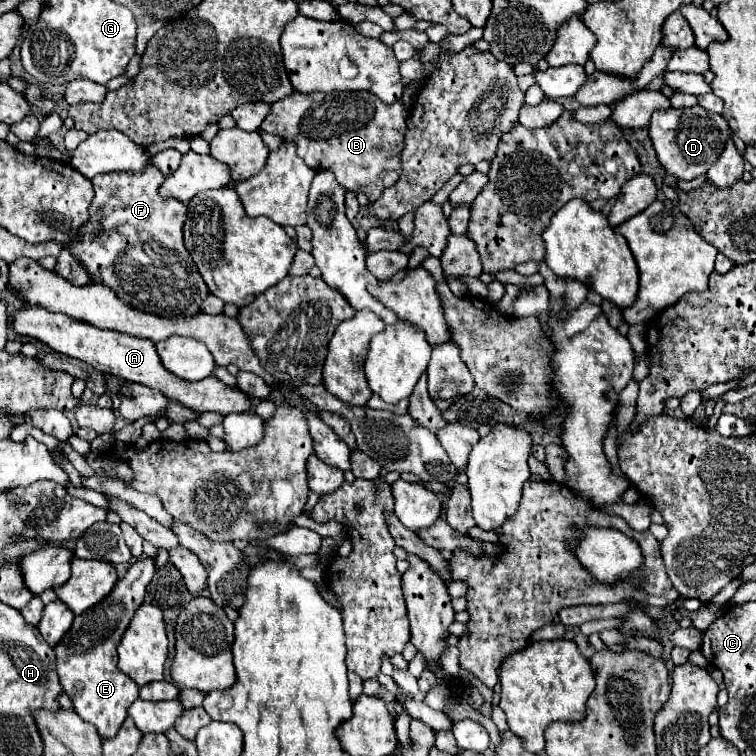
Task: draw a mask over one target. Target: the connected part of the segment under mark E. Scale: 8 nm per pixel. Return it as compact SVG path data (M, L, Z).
M153 558L133 562L109 596L105 596L87 612L75 616L71 630L61 640L61 646L55 646L57 674L65 694L73 700L75 712L85 722L97 726L97 732L103 738L113 738L119 732L123 720L127 718L127 708L131 708L131 704L139 698L139 686L135 684L135 680L119 672L117 646L123 632L129 628L135 610L143 604L145 590L153 574Z

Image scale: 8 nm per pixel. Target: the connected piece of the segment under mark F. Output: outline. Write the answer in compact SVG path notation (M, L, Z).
M153 164L143 172L95 176L89 222L79 228L77 238L67 244L67 250L89 270L91 282L103 282L119 294L119 300L135 310L163 318L197 316L201 314L201 300L211 292L183 244L187 206L159 196L157 190L163 180L165 176Z

